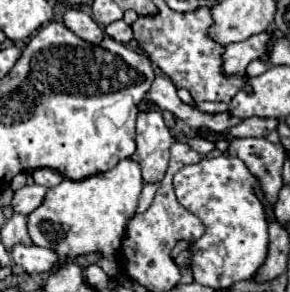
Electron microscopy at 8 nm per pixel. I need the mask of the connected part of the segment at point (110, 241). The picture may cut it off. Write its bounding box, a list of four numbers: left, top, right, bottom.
[27,160,141,262]

